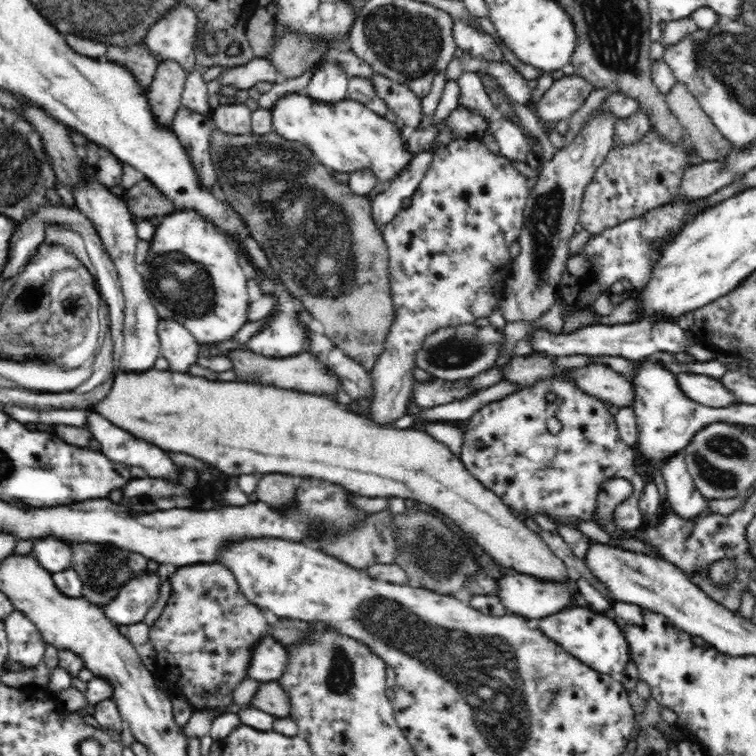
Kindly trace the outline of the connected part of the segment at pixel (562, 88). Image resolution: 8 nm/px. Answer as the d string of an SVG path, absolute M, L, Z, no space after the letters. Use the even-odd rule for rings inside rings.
M576 74L564 75L544 91L533 106L533 114L545 122L564 120L584 104L593 89L592 84Z

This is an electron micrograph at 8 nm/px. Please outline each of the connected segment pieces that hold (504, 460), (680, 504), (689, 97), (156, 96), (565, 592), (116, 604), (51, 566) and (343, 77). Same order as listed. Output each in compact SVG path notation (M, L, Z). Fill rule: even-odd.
M546 379L537 382L534 386L520 388L516 393L486 404L472 418L466 432L463 433L463 442L460 459L467 470L486 488L498 495L510 511L524 521L527 516L544 514L554 522L562 521L571 528L574 520L595 521L597 497L603 484L614 479L630 481L633 491L630 496L614 508L614 529L616 531L630 531L642 525L639 498L646 482L636 472L636 454L630 445L621 438L616 426L614 415L610 414L603 401L580 391L571 380ZM548 392L554 392L557 399L547 402ZM556 418L562 424L558 434L548 430L548 420Z
M682 452L668 457L660 472L667 488L666 504L669 510L694 520L697 516L710 514L707 499L696 488Z
M676 80L665 97L671 114L678 119L678 122L685 128L687 136L691 139L694 152L698 153L704 161L723 161L734 146L718 131L718 127L704 113L700 103L688 90L688 87Z
M176 60L159 61L147 91L148 103L163 128L171 128L172 119L181 106L186 71Z
M513 572L508 576L502 576L498 580L498 590L495 594L506 609L511 610L513 614L524 616L524 618L544 618L556 612L562 612L568 608L576 606L575 596L579 593L576 586L576 578L566 582L546 582L545 580L536 580L532 576Z
M147 570L139 575L132 573L118 594L106 606L100 605L105 616L115 625L142 622L160 596L160 578L156 573Z
M48 535L46 538L34 540L30 555L38 559L38 563L54 574L71 566L71 548L68 542Z
M320 63L313 70L304 94L322 103L333 103L347 98L348 76L342 64Z

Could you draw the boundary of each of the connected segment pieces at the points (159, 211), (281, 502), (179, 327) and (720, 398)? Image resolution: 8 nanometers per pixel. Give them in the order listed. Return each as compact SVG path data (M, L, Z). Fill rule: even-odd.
M148 179L136 182L126 190L129 211L136 218L164 216L174 212L174 204L166 198Z
M264 474L256 487L256 496L274 509L285 509L293 503L296 486L286 474Z
M161 318L158 321L158 337L161 356L170 363L169 371L189 374L191 365L197 364L200 357L200 343L192 337L184 325L170 319Z
M692 373L676 375L681 390L694 402L703 406L714 408L727 408L738 405L734 394L728 392L720 380L700 376Z

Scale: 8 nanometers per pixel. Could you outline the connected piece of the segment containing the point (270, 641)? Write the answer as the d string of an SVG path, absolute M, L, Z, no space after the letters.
M270 634L254 646L252 660L248 664L248 677L261 682L278 681L288 666L288 651Z

